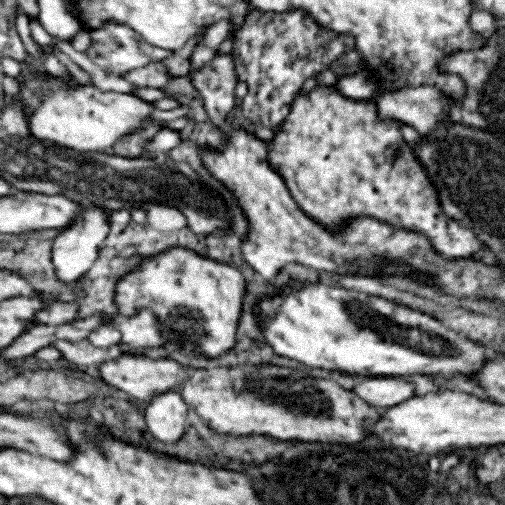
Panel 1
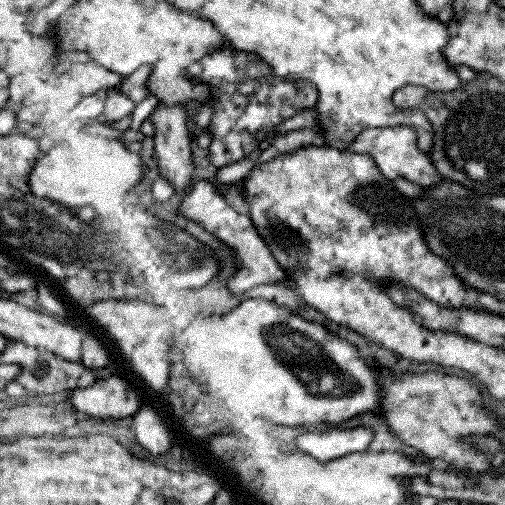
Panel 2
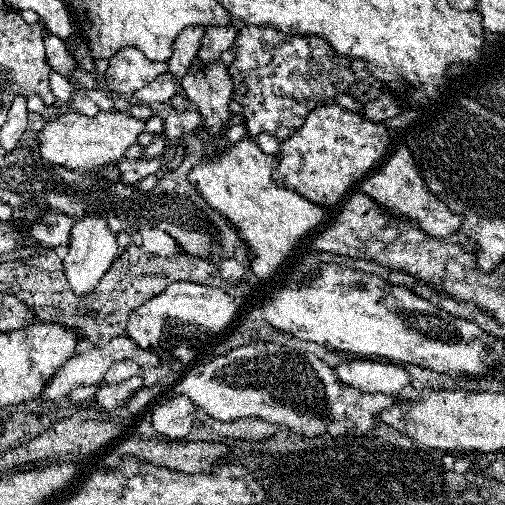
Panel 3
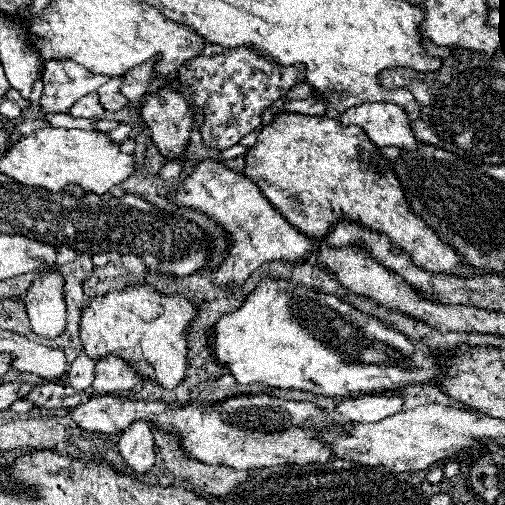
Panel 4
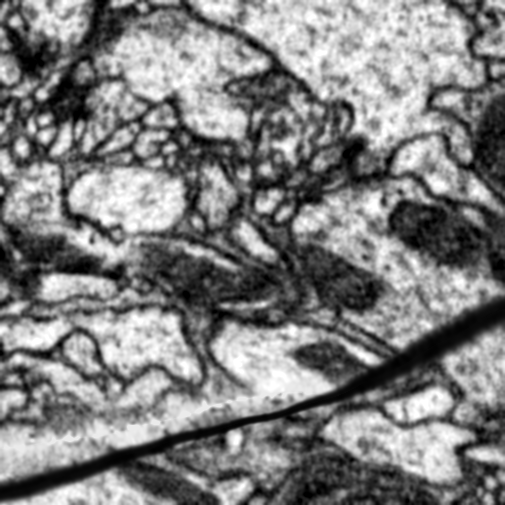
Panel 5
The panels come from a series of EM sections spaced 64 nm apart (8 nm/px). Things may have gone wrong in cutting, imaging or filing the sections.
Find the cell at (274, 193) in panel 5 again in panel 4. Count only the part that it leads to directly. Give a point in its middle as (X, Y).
(238, 150)

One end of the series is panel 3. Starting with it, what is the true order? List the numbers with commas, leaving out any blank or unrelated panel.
3, 1, 4, 2, 5

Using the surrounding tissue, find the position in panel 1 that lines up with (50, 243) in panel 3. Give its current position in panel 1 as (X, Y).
(42, 224)

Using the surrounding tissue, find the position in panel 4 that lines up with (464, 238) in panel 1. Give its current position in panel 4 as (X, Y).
(426, 246)

